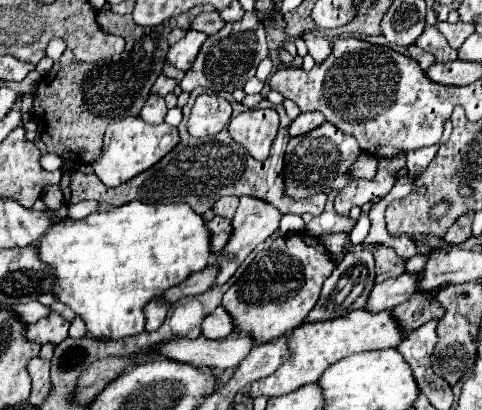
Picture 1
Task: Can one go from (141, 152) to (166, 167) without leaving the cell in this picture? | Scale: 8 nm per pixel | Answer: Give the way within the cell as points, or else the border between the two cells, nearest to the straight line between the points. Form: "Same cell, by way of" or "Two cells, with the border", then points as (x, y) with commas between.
Two cells, with the border (119, 185), (131, 180), (137, 174), (149, 170), (161, 158), (164, 158), (171, 152), (180, 142), (178, 128)

